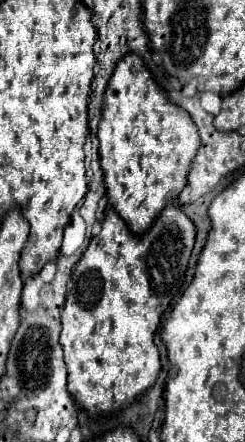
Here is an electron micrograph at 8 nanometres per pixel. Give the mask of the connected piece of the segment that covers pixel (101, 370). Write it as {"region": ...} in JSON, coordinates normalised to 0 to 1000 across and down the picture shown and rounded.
{"region":[[[722,455],[690,459],[633,495],[633,505],[576,532],[543,527],[453,468],[429,477],[429,495],[412,509],[412,527],[380,536],[355,568],[306,600],[273,658],[273,681],[249,704],[249,781],[265,794],[282,885],[363,939],[494,925],[633,867],[657,839],[633,749],[657,731],[657,713],[747,645],[804,532],[796,505],[755,482],[755,464],[731,464]]]}

